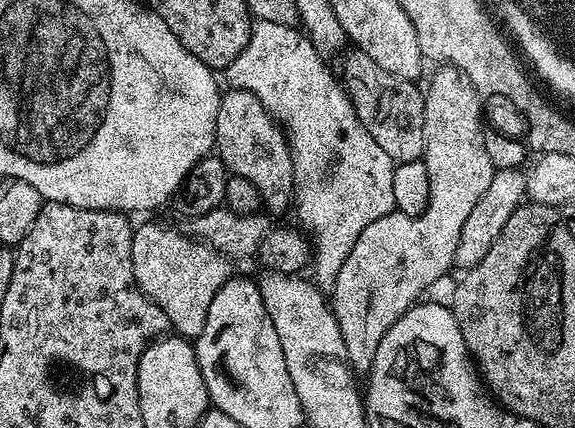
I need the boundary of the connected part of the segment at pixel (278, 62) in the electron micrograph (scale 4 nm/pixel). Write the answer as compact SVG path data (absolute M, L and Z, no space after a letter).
M256 21L248 37L248 46L228 64L222 77L229 81L227 84L231 88L253 93L262 103L262 107L266 107L266 111L272 114L272 118L280 122L280 128L288 139L294 167L294 213L296 209L300 216L299 224L311 234L311 264L314 269L316 265L314 281L317 286L330 287L336 282L338 271L346 255L350 255L358 235L362 235L362 231L366 231L366 227L374 223L374 219L382 219L395 210L396 165L390 155L386 155L386 151L382 151L378 143L374 143L374 137L368 133L368 126L362 120L361 114L353 108L347 92L334 73L332 78L324 61L327 60L313 47L312 40L307 35L302 35L299 28L282 23Z

